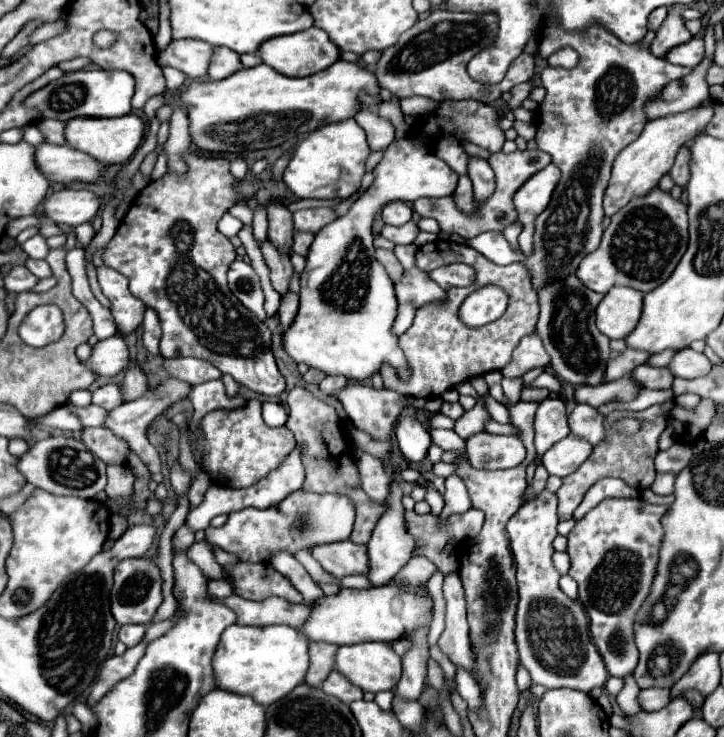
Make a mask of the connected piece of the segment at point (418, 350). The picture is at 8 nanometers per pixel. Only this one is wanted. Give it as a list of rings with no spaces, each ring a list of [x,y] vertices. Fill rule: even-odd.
[[[436,240],[432,244],[424,244],[416,254],[418,268],[426,272],[432,272],[434,268],[446,266],[452,262],[470,264],[476,270],[474,284],[468,287],[452,287],[446,292],[446,300],[442,300],[442,304],[424,304],[422,308],[416,310],[414,324],[400,336],[400,348],[404,350],[404,356],[410,366],[408,380],[402,380],[392,366],[384,366],[380,372],[384,378],[384,386],[404,396],[440,398],[446,390],[452,390],[460,382],[466,382],[474,376],[484,376],[486,372],[492,372],[492,370],[502,370],[508,364],[512,350],[520,344],[522,336],[536,332],[536,322],[540,312],[538,296],[536,296],[536,290],[532,288],[530,272],[528,268],[524,268],[524,264],[516,262],[508,266],[498,266],[486,260],[474,248],[466,244],[456,244],[450,240]],[[486,284],[502,286],[508,292],[510,296],[508,310],[502,318],[498,318],[492,324],[486,324],[480,328],[466,328],[460,322],[459,307],[468,295]]]

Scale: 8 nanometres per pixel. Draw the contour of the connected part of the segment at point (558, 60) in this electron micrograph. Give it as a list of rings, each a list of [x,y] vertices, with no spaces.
[[[570,46],[560,48],[554,54],[550,54],[548,64],[562,66],[562,68],[574,68],[574,64],[578,64],[578,52],[574,52],[574,48],[570,48]]]

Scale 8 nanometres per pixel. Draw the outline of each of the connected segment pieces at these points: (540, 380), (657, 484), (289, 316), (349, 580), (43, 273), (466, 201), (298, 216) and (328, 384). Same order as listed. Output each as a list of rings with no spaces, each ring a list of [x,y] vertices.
[[[542,372],[530,386],[536,386],[536,388],[548,388],[550,392],[556,392],[558,396],[562,394],[562,384],[560,384],[560,380],[558,380],[554,374],[550,374],[550,372]]]
[[[672,472],[656,474],[650,490],[652,490],[654,494],[662,494],[662,496],[672,494],[672,492],[674,492],[674,480],[676,480],[676,474],[672,474]]]
[[[288,290],[288,292],[282,296],[280,308],[278,308],[278,318],[280,318],[284,330],[292,324],[294,316],[296,316],[296,310],[298,310],[298,294],[294,294],[292,290]]]
[[[346,576],[340,580],[344,588],[372,588],[370,580],[366,576]]]
[[[28,258],[28,260],[26,260],[26,268],[28,268],[34,276],[38,276],[38,278],[48,278],[48,276],[52,276],[52,270],[50,270],[50,266],[48,266],[44,260],[32,260],[32,258]]]
[[[462,174],[460,176],[460,180],[458,180],[458,188],[456,188],[456,192],[454,192],[454,198],[456,198],[456,204],[462,208],[462,210],[466,210],[466,212],[472,212],[474,208],[474,202],[472,202],[472,182],[470,182],[470,178],[466,176],[466,174]]]
[[[304,208],[294,212],[294,228],[296,230],[310,230],[318,232],[322,226],[332,222],[336,216],[330,208]]]
[[[326,376],[326,378],[318,384],[318,388],[320,388],[320,392],[322,392],[324,396],[336,398],[336,394],[338,394],[346,384],[348,384],[348,380],[346,380],[344,376]]]

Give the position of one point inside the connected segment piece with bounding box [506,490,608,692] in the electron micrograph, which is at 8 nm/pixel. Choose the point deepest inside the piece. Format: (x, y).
(552, 635)

